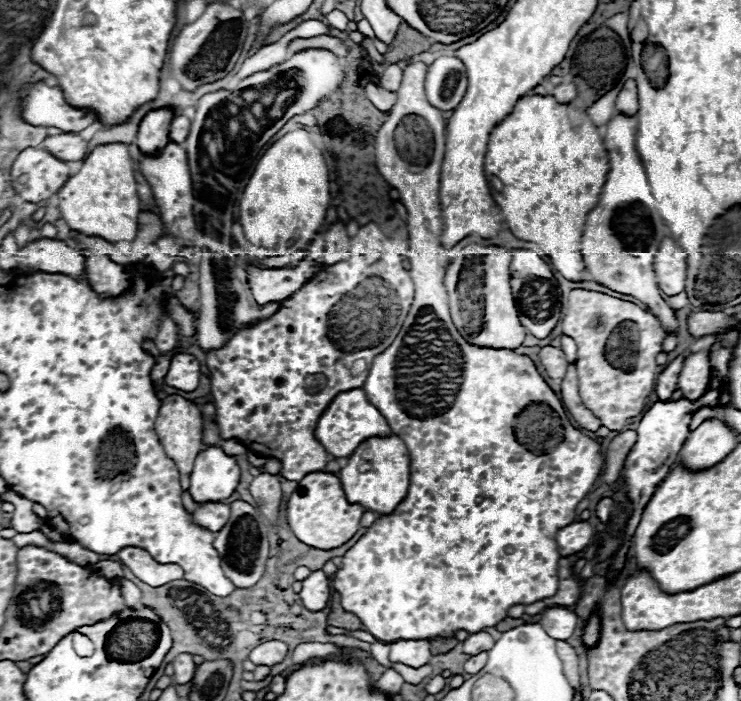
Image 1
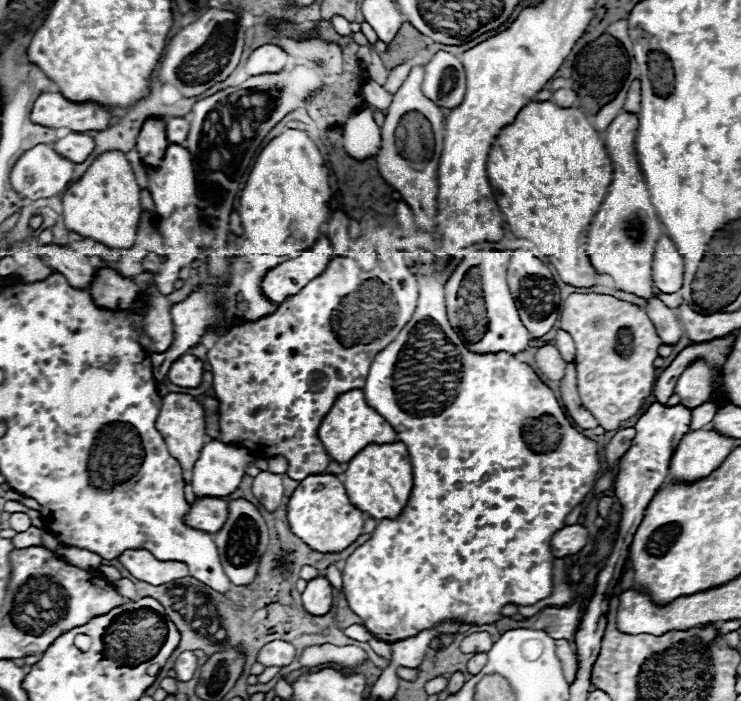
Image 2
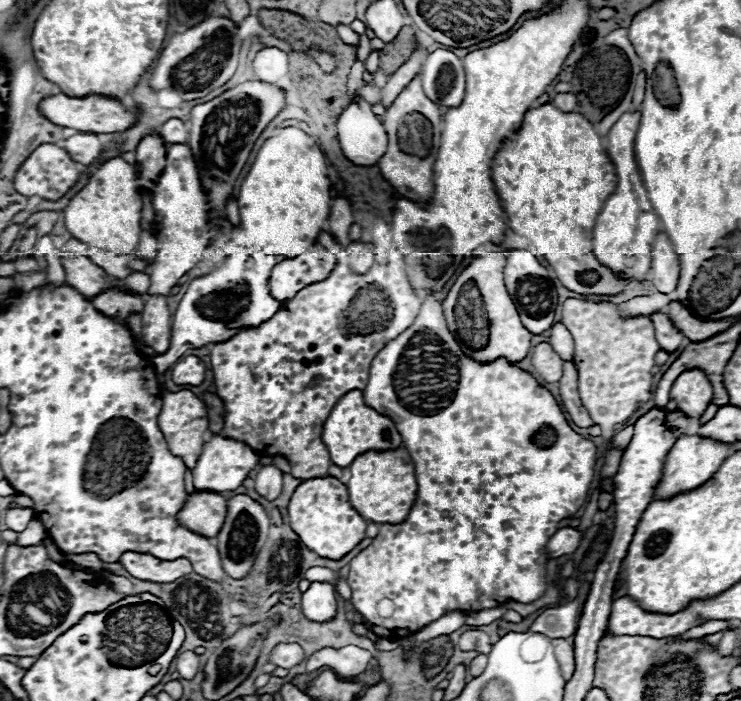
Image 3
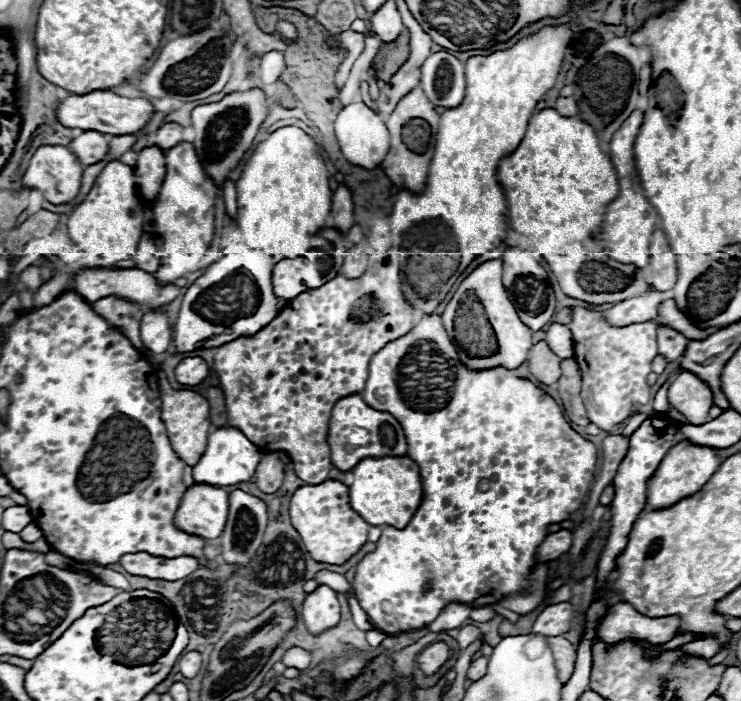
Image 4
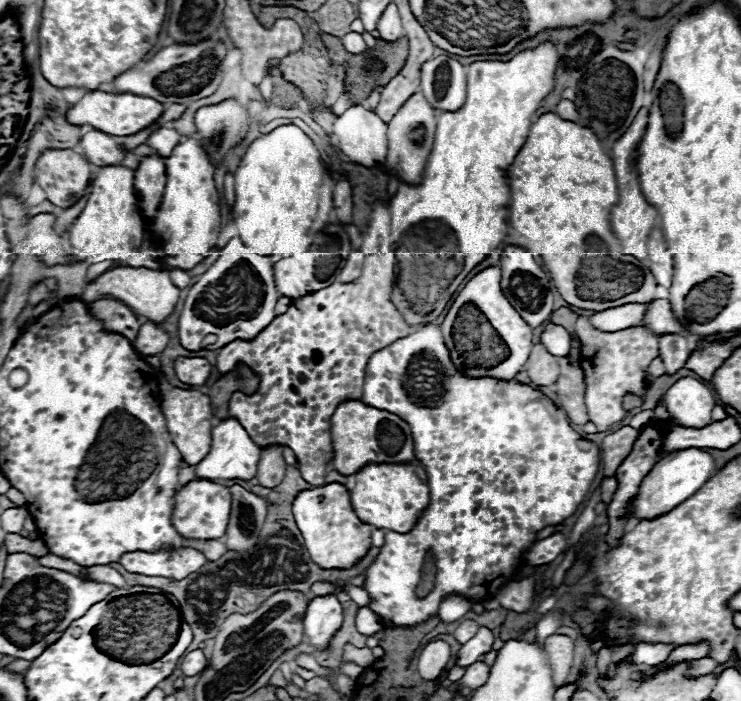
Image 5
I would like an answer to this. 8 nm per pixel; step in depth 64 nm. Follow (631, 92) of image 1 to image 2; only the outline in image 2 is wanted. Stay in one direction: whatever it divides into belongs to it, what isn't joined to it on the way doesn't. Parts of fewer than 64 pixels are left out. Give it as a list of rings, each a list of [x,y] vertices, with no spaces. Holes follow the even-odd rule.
[[[634,80],[632,86],[630,86],[630,92],[628,92],[628,98],[626,98],[626,104],[624,104],[624,110],[626,112],[632,112],[636,114],[640,110],[640,80]]]

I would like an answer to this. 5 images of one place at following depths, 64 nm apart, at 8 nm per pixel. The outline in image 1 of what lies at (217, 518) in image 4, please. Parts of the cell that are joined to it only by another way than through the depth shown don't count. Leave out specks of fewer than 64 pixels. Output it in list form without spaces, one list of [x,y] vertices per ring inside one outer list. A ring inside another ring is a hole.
[[[204,502],[204,504],[198,504],[198,508],[192,512],[194,524],[210,532],[218,532],[220,528],[224,528],[224,524],[228,522],[228,516],[230,516],[230,506],[224,502]]]

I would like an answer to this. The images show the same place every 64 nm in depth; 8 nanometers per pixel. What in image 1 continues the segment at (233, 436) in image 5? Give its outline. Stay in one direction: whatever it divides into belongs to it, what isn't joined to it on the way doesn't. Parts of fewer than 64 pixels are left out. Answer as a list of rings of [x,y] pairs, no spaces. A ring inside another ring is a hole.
[[[206,446],[194,462],[190,474],[190,494],[194,502],[220,502],[228,498],[240,482],[236,456],[228,456],[220,446]]]

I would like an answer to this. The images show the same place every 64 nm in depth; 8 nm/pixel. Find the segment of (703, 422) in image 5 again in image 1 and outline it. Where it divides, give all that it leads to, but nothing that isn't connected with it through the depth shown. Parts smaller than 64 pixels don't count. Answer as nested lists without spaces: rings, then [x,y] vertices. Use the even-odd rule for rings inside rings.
[[[690,352],[684,360],[680,378],[678,378],[678,388],[682,390],[684,398],[688,400],[698,400],[704,396],[710,380],[710,358],[708,352]]]

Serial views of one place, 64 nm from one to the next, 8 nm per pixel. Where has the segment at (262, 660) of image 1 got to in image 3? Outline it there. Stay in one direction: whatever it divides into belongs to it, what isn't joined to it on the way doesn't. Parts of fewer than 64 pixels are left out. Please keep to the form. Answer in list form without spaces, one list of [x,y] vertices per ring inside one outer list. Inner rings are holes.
[[[278,644],[272,652],[270,662],[280,668],[292,668],[292,666],[304,662],[304,658],[306,658],[306,654],[298,644]]]

